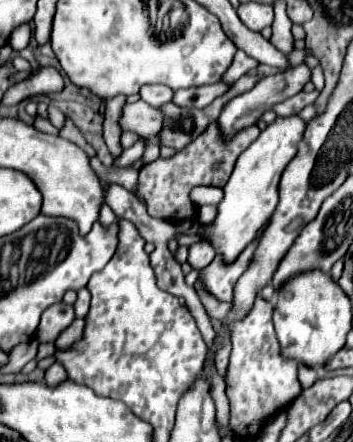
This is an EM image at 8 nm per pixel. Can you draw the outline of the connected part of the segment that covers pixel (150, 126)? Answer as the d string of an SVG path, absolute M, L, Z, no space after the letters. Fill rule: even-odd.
M137 100L135 104L125 104L123 116L121 116L121 128L133 130L143 138L157 136L163 126L163 114L159 108L149 106L143 100Z

